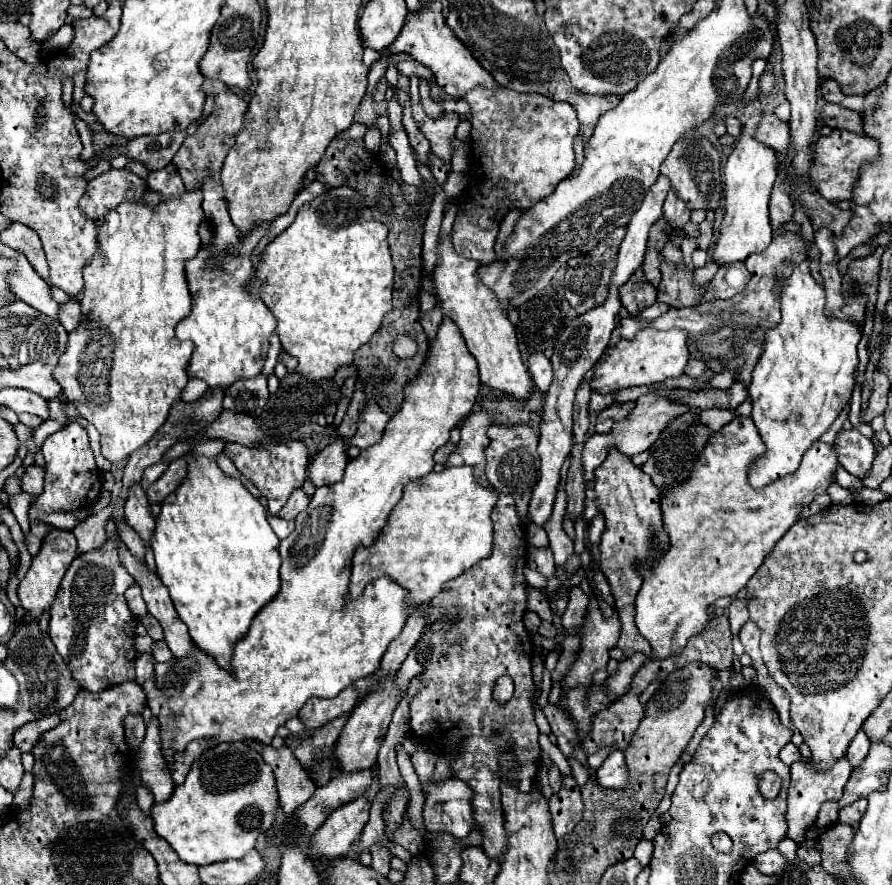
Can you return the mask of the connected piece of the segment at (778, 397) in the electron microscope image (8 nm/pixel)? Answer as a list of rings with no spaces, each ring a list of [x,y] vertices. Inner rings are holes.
[[[810,260],[784,264],[792,268],[792,274],[782,278],[778,290],[782,322],[774,330],[766,332],[764,352],[760,354],[748,386],[752,398],[752,420],[766,444],[764,458],[750,468],[752,488],[762,488],[798,468],[802,454],[830,428],[844,404],[850,402],[858,368],[856,346],[862,338],[866,294],[856,292],[856,284],[850,280],[846,290],[842,290],[842,312],[850,320],[828,318],[824,314],[826,290],[814,280]]]

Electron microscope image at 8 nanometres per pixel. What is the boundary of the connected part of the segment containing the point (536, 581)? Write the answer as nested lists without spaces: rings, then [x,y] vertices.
[[[524,566],[524,578],[530,586],[536,586],[536,588],[542,588],[544,586],[544,578],[540,578],[538,570],[534,566]]]

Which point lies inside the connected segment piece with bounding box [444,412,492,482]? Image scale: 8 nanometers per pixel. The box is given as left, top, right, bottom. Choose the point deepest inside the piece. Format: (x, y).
(470, 451)

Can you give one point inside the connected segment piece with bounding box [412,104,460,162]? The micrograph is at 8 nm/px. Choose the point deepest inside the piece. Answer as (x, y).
(439, 131)

